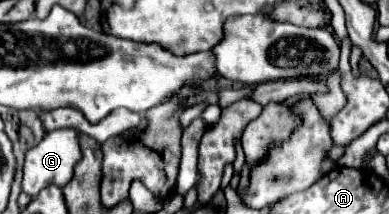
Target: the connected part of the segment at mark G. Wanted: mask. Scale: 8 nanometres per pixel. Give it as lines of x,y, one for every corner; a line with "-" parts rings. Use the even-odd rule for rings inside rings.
76,129
48,131
46,137
26,153
22,191
28,193
30,197
36,197
48,185
64,187
72,179
72,171
74,171
74,165
78,163
78,159
80,159
80,145
78,145
78,131

